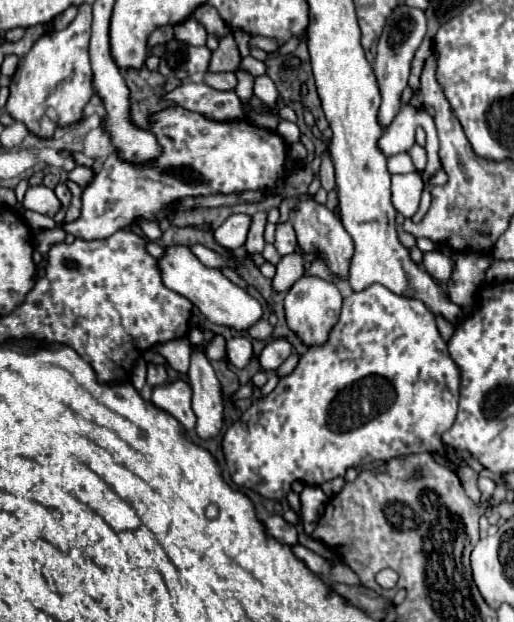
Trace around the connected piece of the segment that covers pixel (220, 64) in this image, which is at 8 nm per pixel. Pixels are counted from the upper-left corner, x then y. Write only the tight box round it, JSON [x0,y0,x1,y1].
[209,36,241,72]

